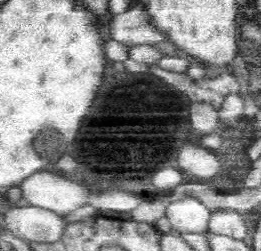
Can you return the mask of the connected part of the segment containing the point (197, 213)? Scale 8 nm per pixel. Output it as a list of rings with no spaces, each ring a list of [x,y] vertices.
[[[185,196],[174,197],[165,207],[165,218],[169,220],[175,232],[206,233],[212,212],[197,198]]]

